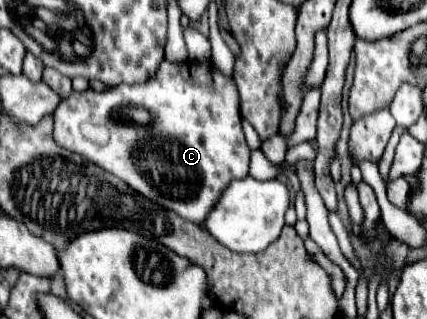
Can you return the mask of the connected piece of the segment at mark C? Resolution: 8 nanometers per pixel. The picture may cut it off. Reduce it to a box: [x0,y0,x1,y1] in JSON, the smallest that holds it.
[54,55,250,225]

